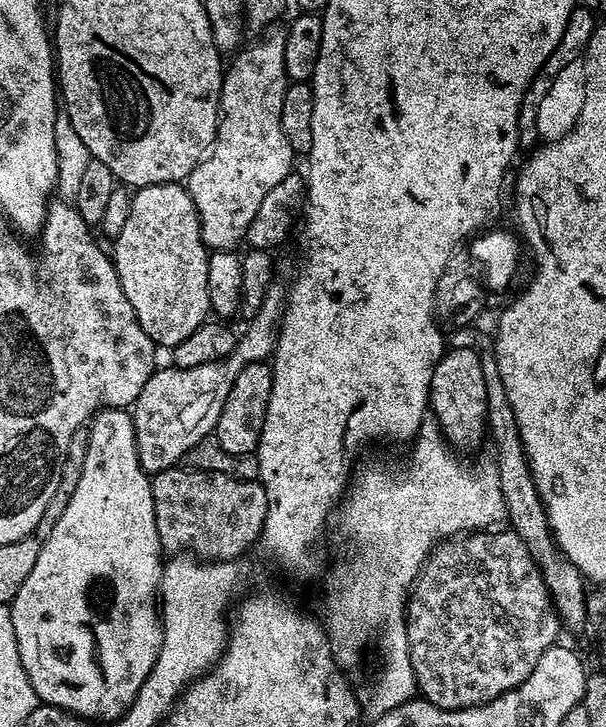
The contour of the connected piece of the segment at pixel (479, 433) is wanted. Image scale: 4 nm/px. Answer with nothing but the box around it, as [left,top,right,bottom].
[428,347,488,449]

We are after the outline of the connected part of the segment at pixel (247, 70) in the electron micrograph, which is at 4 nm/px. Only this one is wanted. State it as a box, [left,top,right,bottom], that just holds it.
[186,22,294,250]

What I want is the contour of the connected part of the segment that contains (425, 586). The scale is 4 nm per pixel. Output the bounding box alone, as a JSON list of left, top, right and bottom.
[406,530,562,710]

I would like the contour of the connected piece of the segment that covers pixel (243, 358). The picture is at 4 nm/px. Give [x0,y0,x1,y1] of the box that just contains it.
[130,286,286,474]

